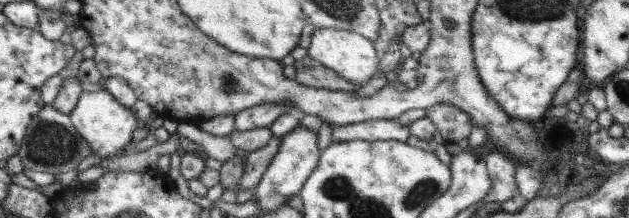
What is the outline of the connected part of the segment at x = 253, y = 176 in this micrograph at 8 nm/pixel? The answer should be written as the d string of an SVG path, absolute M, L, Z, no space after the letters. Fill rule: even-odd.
M273 136L262 149L243 154L245 158L244 173L238 189L235 190L236 192L238 192L240 188L248 188L252 192L256 189L256 186L261 182L271 161L279 152L280 144L281 138Z

